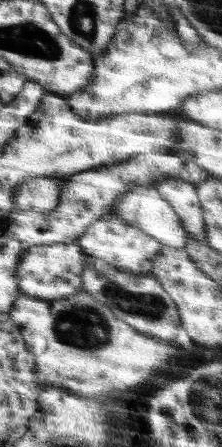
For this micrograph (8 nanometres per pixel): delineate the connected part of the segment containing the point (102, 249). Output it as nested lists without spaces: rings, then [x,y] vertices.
[[[110,216],[102,217],[92,223],[92,226],[86,230],[76,243],[87,255],[104,260],[119,270],[138,274],[150,273],[150,270],[154,268],[155,257],[160,253],[162,245],[164,245],[156,241],[154,237],[142,233],[140,229],[132,227],[124,219]]]

